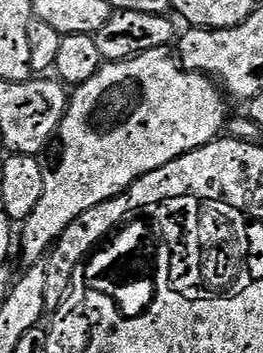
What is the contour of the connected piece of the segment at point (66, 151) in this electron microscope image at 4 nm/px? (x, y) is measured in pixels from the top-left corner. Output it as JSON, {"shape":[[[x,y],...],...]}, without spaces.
{"shape":[[[154,48],[127,60],[104,63],[89,82],[78,85],[70,93],[67,113],[59,124],[57,139],[49,148],[51,157],[43,164],[45,186],[41,189],[41,202],[37,202],[33,214],[21,224],[23,237],[20,240],[18,237],[17,244],[23,247],[24,265],[40,263],[77,214],[85,214],[85,210],[93,210],[93,206],[120,196],[137,178],[165,166],[165,162],[173,162],[173,158],[205,146],[222,133],[219,132],[222,128],[224,131],[229,115],[220,85],[202,72],[187,71],[169,53],[167,48]]]}

